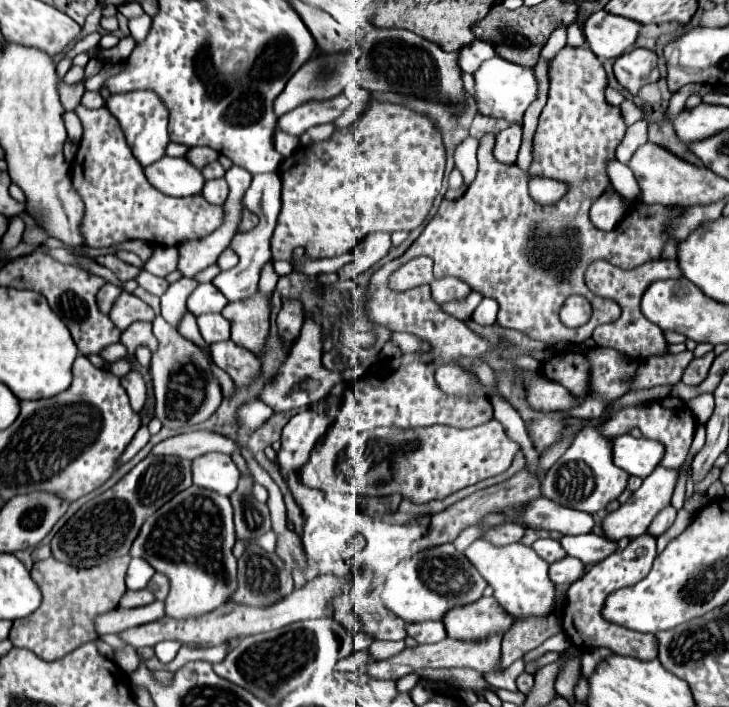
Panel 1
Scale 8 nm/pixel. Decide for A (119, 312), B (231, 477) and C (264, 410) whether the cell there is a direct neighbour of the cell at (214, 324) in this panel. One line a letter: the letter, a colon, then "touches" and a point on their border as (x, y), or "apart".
A: apart
B: apart
C: apart

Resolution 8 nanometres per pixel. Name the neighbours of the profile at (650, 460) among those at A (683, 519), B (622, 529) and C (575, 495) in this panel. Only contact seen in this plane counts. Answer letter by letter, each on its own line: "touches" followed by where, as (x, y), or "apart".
A: apart
B: touches (651, 472)
C: touches (614, 461)

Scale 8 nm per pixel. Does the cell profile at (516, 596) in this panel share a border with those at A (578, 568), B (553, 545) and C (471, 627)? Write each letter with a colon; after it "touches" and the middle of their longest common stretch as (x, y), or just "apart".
A: touches (549, 576)
B: touches (539, 556)
C: touches (503, 608)

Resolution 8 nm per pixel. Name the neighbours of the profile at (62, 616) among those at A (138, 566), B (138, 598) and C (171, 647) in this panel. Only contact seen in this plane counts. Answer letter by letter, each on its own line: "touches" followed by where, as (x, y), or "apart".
A: touches (125, 574)
B: touches (120, 597)
C: apart

